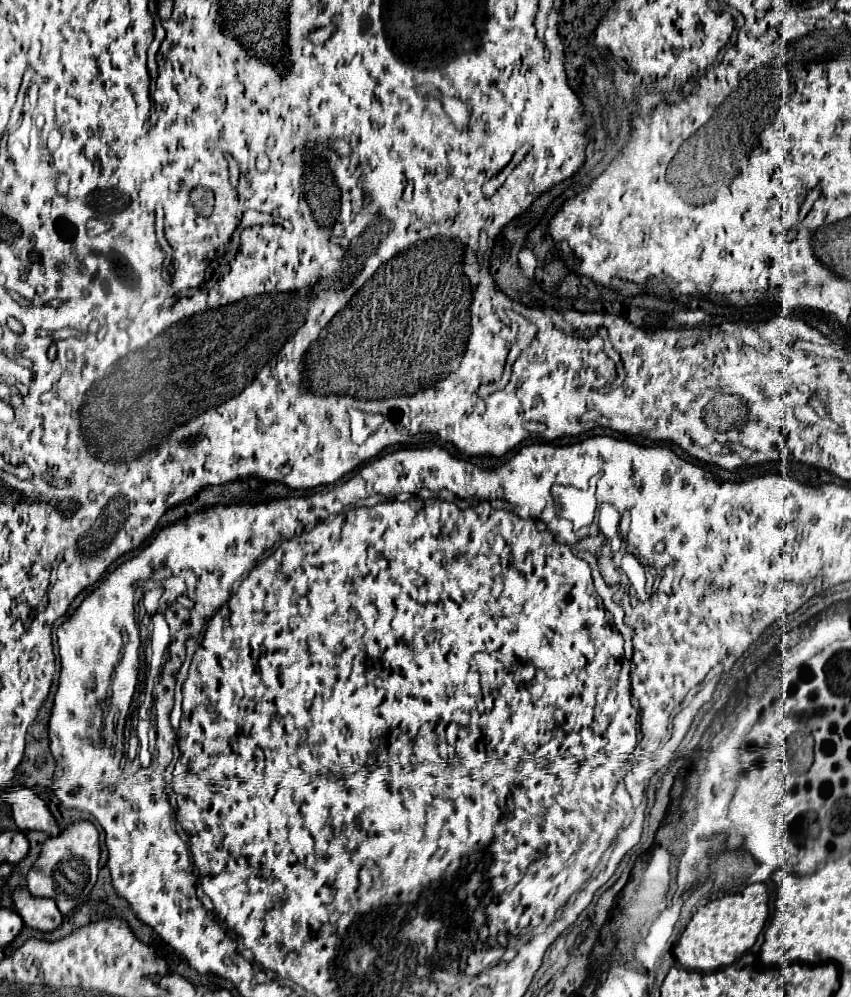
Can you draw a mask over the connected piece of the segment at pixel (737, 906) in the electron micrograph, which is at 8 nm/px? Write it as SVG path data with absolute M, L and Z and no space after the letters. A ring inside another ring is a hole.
M750 884L742 894L730 894L700 906L686 924L674 956L681 966L698 972L718 970L736 962L748 948L754 946L758 934L768 920L768 890L764 884Z

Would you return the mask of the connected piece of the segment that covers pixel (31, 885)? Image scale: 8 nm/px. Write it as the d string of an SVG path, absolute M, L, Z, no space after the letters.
M76 820L62 828L56 836L46 836L40 854L26 876L26 888L32 896L52 898L62 914L76 910L96 884L100 862L100 842L98 830L90 820Z

